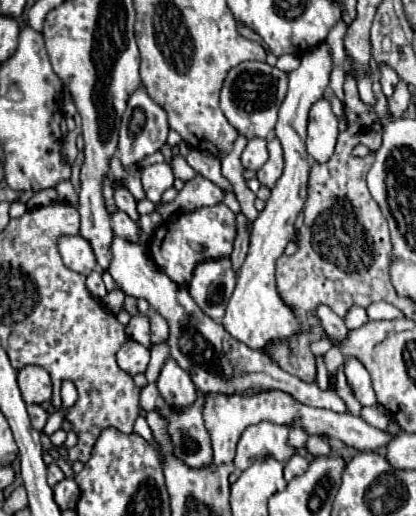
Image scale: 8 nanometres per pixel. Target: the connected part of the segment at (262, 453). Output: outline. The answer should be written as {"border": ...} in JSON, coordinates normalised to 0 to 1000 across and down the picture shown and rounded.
{"border":[[[627,816],[618,824],[594,828],[570,859],[570,882],[560,890],[565,905],[584,913],[613,890],[632,886],[661,886],[666,893],[690,897],[709,878],[738,886],[738,893],[752,893],[752,878],[743,878],[733,866],[704,866],[695,859],[695,835],[695,824],[661,824],[647,816]]]}

